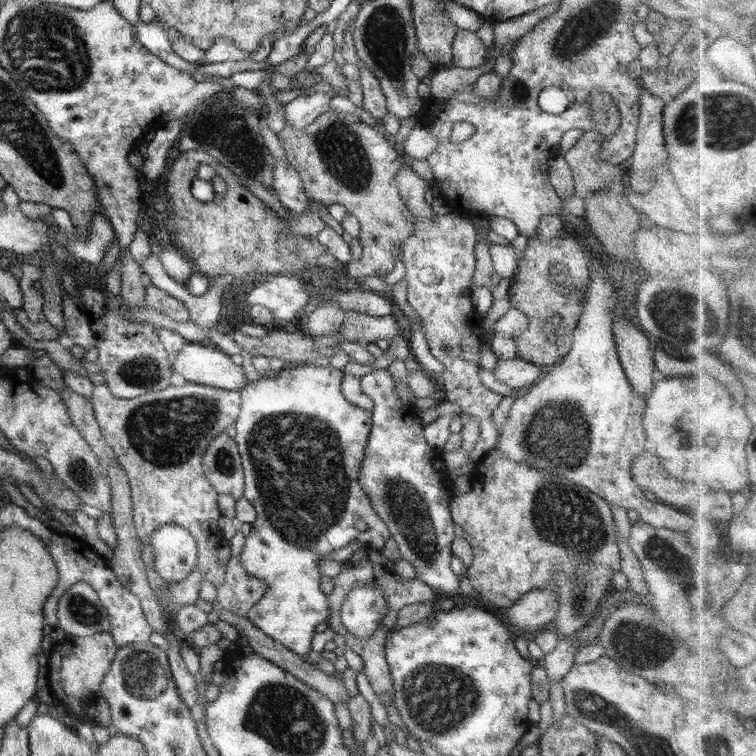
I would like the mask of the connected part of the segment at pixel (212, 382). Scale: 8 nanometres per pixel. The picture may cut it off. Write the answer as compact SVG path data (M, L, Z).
M187 342L171 360L174 374L180 374L187 382L197 385L238 391L250 381L229 354L203 342Z

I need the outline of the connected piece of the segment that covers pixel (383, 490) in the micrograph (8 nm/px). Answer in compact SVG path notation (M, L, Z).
M386 368L373 369L361 376L360 386L364 394L372 399L372 426L358 482L368 494L378 517L386 524L391 537L397 542L402 559L408 560L416 569L416 579L430 586L439 600L452 599L454 594L460 593L460 579L451 570L451 546L455 535L449 505L454 492L453 473L447 471L443 457L440 456L441 451L427 444L418 411L412 404L402 402L395 393L394 378Z

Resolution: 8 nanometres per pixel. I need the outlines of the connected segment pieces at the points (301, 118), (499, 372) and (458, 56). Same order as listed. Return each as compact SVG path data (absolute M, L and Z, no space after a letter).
M305 90L296 96L292 102L285 105L284 113L288 122L294 127L302 129L312 123L316 117L329 112L332 97L324 92Z
M498 359L494 376L502 384L519 391L536 385L551 366L537 366L522 359Z
M470 30L457 31L452 44L451 66L458 68L476 68L485 63L486 54L490 50L477 36L477 32Z

